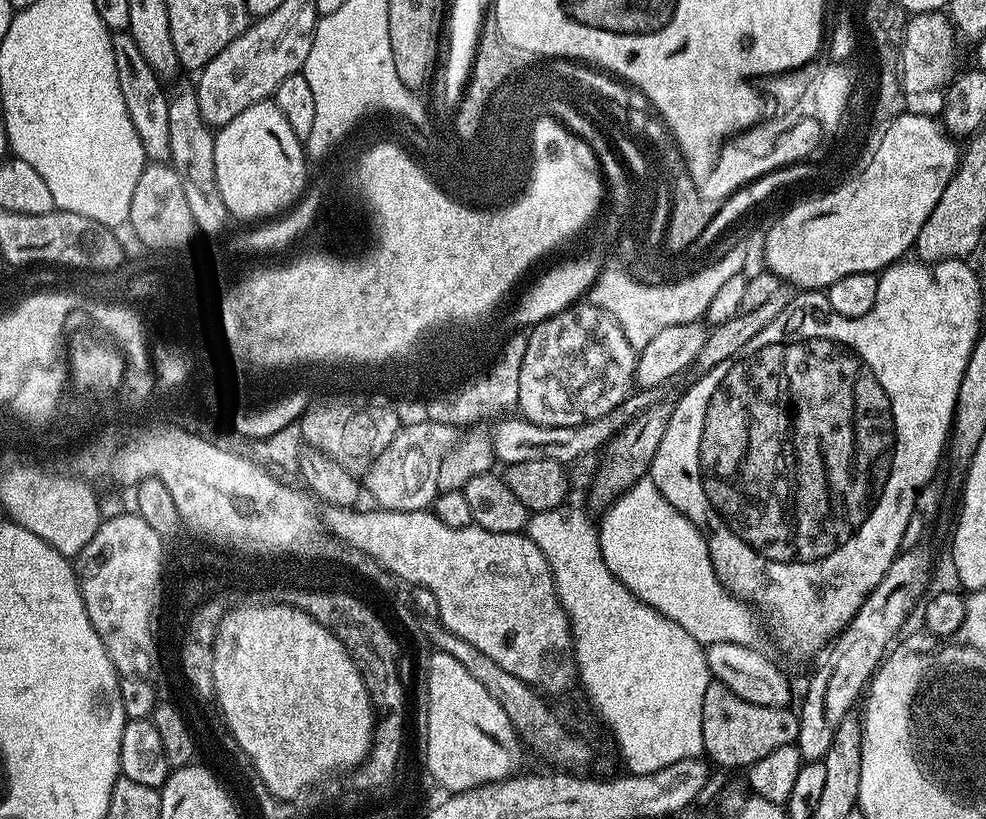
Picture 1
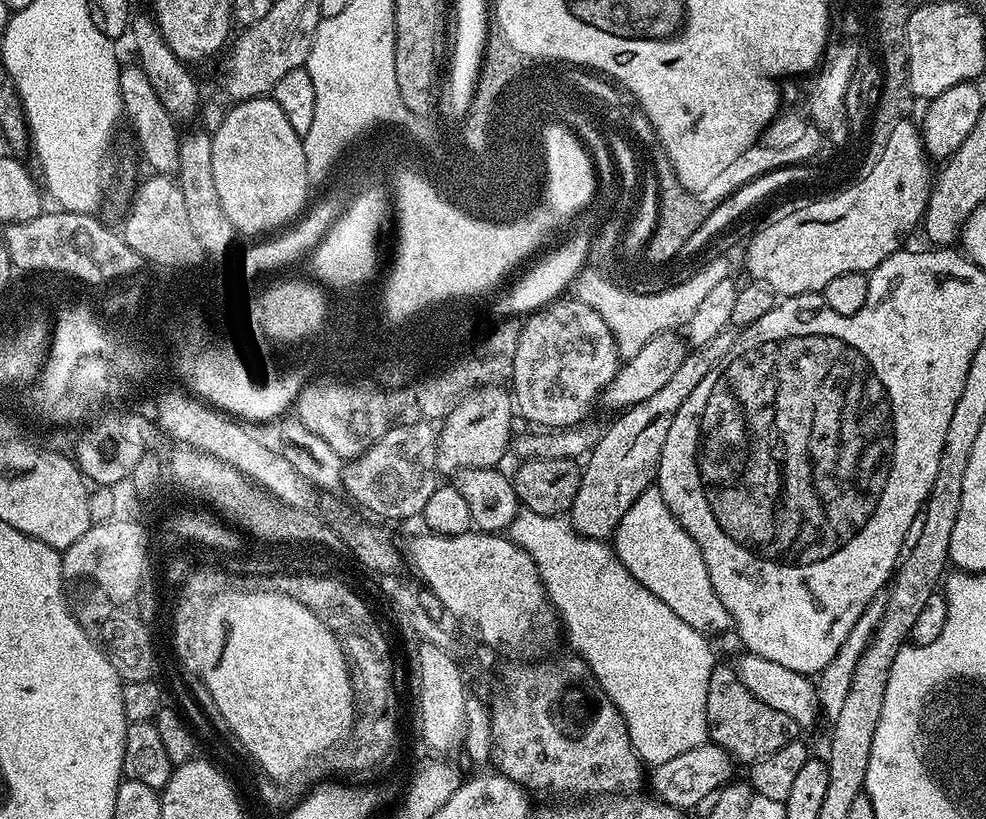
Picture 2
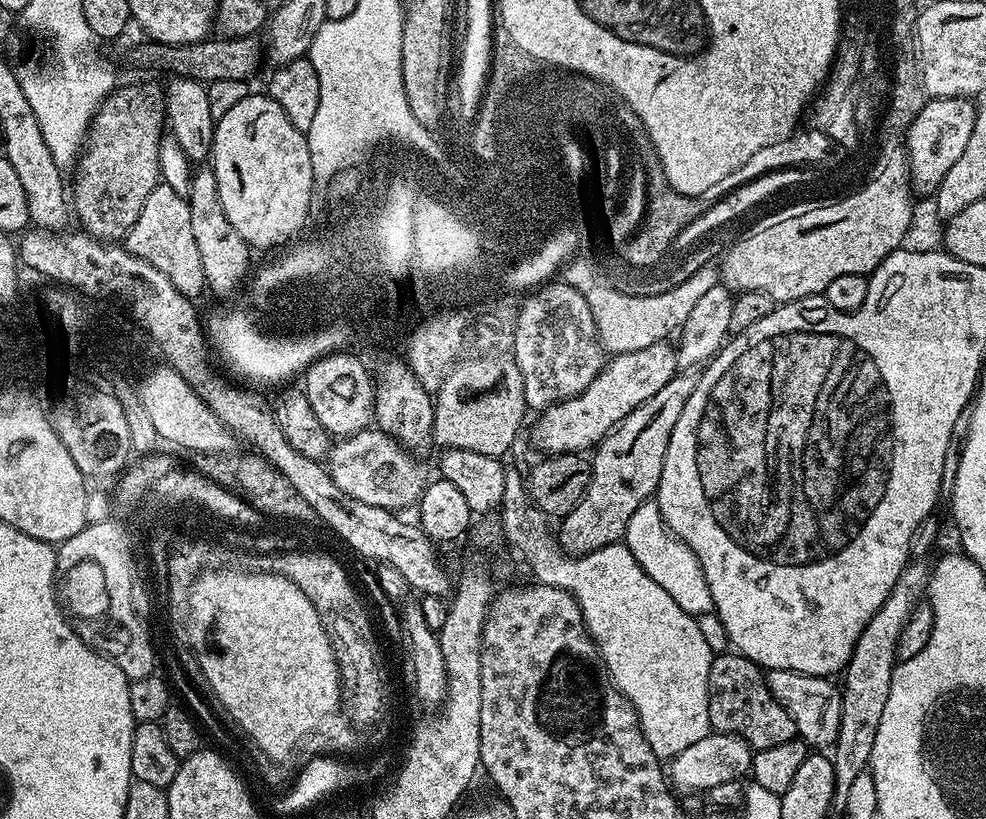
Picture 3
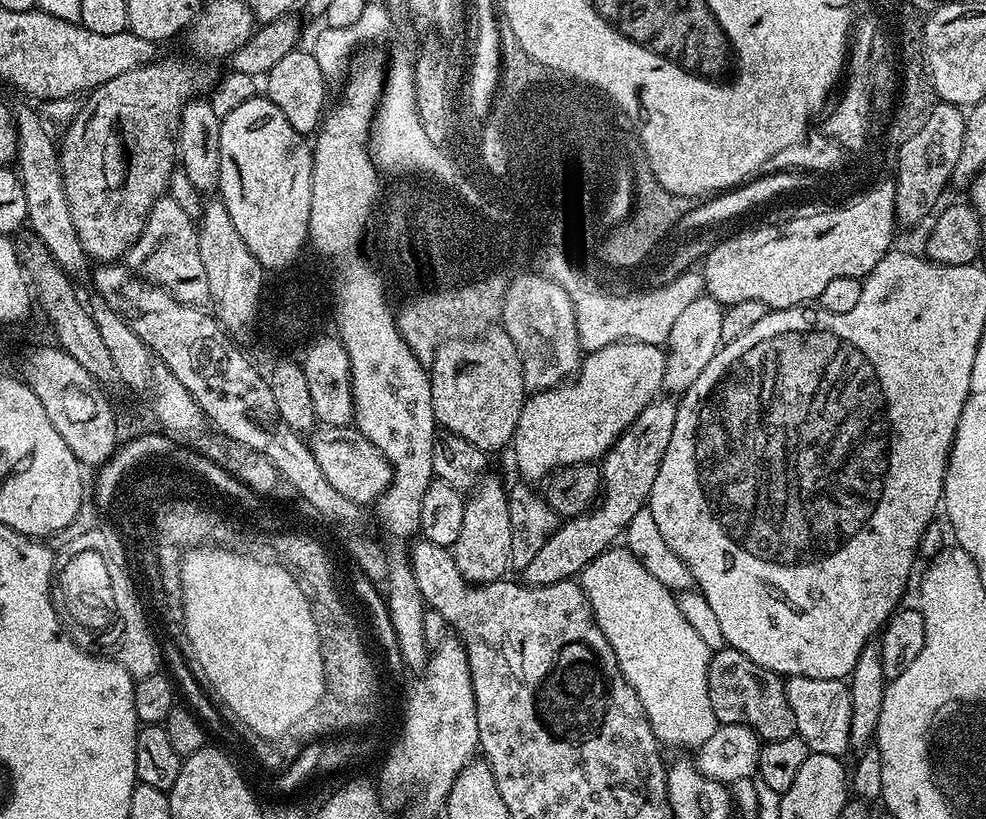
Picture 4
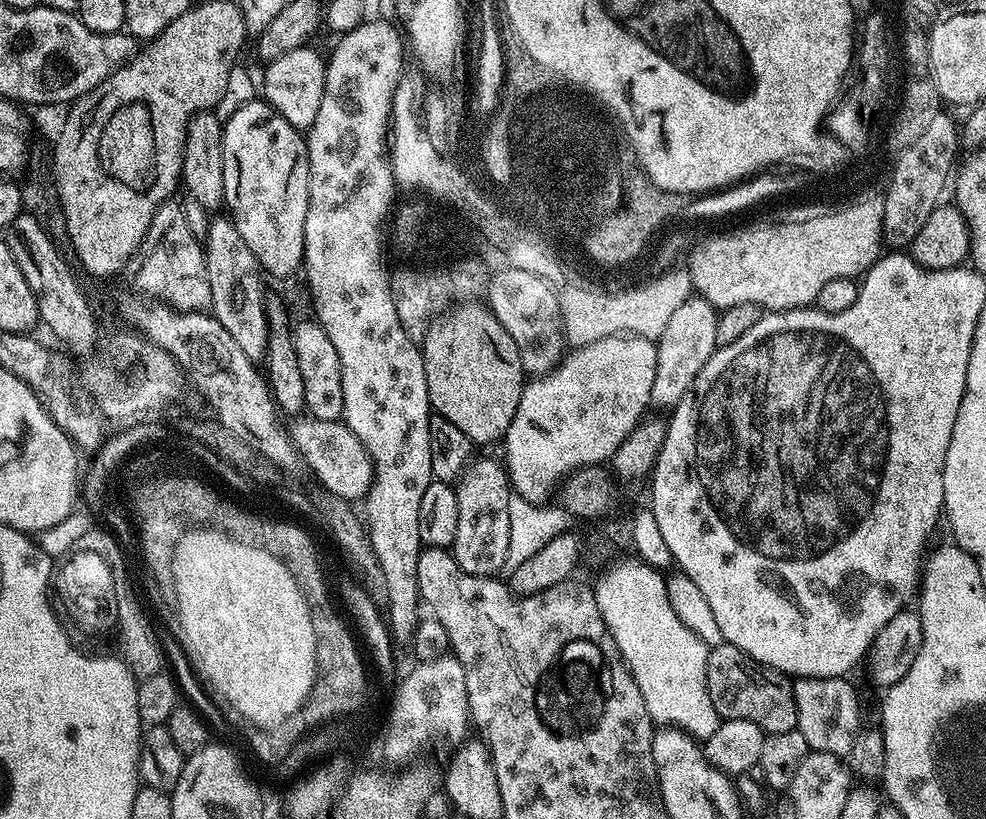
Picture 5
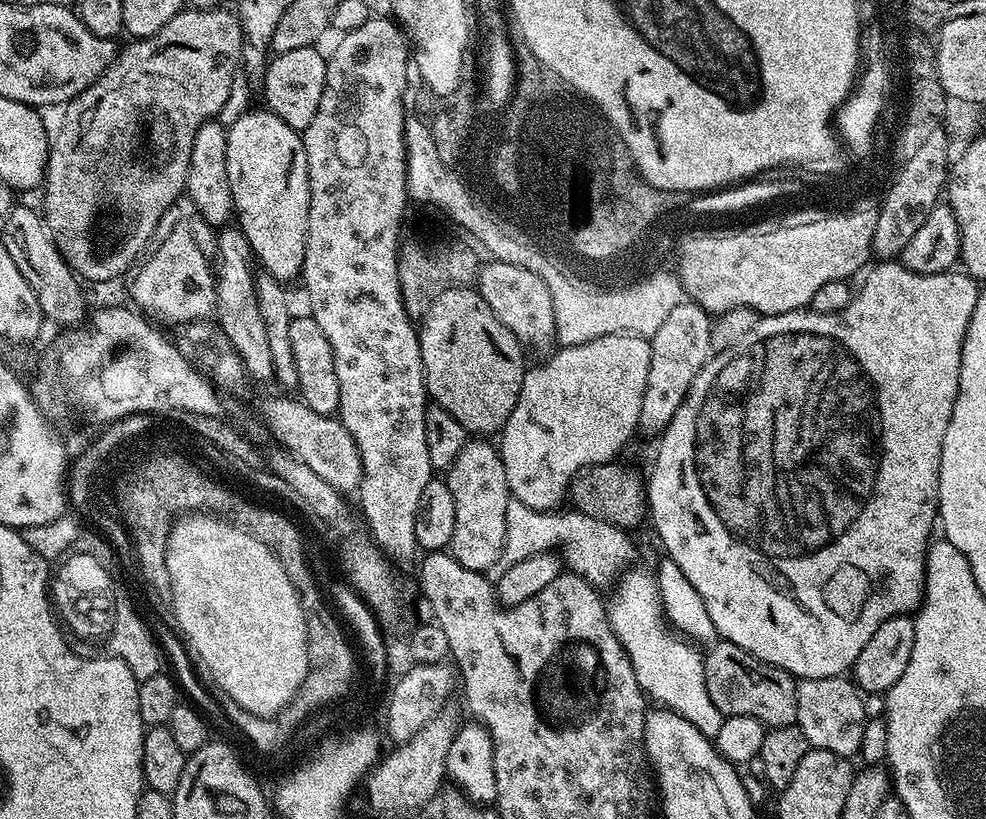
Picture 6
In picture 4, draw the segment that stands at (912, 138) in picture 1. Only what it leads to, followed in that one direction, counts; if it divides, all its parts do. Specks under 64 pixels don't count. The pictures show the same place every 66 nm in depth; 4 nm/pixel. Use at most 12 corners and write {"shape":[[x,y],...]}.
{"shape":[[892,188],[776,232],[720,240],[719,304],[819,301],[893,247]]}

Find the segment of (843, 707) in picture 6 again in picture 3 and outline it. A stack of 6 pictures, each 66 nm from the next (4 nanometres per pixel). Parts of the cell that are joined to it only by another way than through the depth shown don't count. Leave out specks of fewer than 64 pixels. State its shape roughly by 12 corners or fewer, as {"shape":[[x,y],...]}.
{"shape":[[771,670],[770,694],[797,737],[831,749],[841,689],[827,676]]}

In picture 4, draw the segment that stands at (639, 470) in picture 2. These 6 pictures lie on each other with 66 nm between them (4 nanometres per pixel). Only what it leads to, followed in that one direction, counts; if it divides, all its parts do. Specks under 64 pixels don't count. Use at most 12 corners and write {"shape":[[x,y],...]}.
{"shape":[[651,400],[602,457],[594,507],[565,519],[523,565],[553,584],[645,511],[677,401]]}

